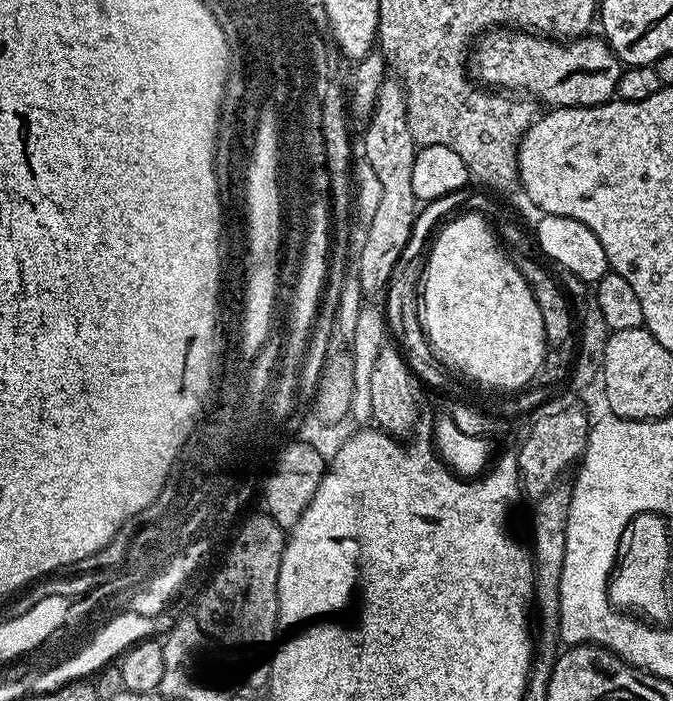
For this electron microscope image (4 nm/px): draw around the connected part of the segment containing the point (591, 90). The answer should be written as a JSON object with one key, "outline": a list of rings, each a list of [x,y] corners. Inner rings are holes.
{"outline":[[[520,30],[505,32],[505,36],[485,35],[479,41],[480,49],[479,44],[475,49],[475,75],[480,75],[485,85],[527,94],[552,108],[588,108],[591,104],[606,104],[616,96],[622,65],[603,39],[595,40],[592,34],[585,34],[567,42],[549,42]]]}

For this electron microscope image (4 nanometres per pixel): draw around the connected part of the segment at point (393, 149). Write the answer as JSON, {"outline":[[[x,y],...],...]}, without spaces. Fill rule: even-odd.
{"outline":[[[385,78],[382,81],[378,90],[376,105],[372,115],[366,120],[366,126],[368,129],[364,132],[362,159],[370,164],[382,185],[382,198],[379,199],[378,210],[375,211],[373,220],[363,229],[365,231],[364,241],[360,244],[360,255],[355,257],[358,264],[358,280],[361,282],[361,290],[364,294],[370,294],[370,292],[383,293],[387,289],[388,279],[394,270],[394,262],[398,262],[398,254],[402,254],[402,249],[406,247],[418,211],[418,201],[414,194],[414,158],[418,151],[418,145],[410,134],[410,122],[404,102],[404,86],[399,79]]]}

